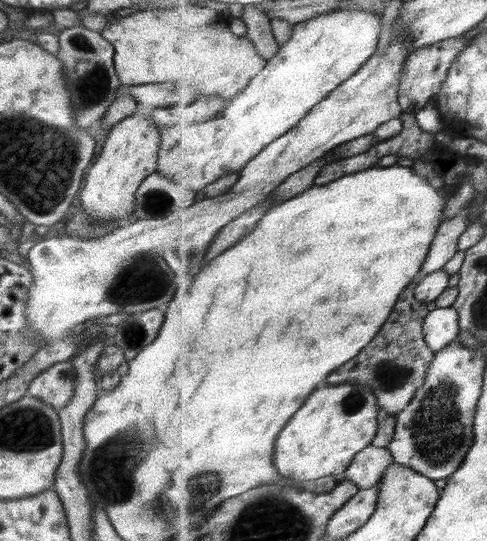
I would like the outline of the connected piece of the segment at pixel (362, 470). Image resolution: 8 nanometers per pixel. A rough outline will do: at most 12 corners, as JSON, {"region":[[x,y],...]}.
{"region":[[371,444],[354,459],[346,477],[371,489],[396,459]]}

